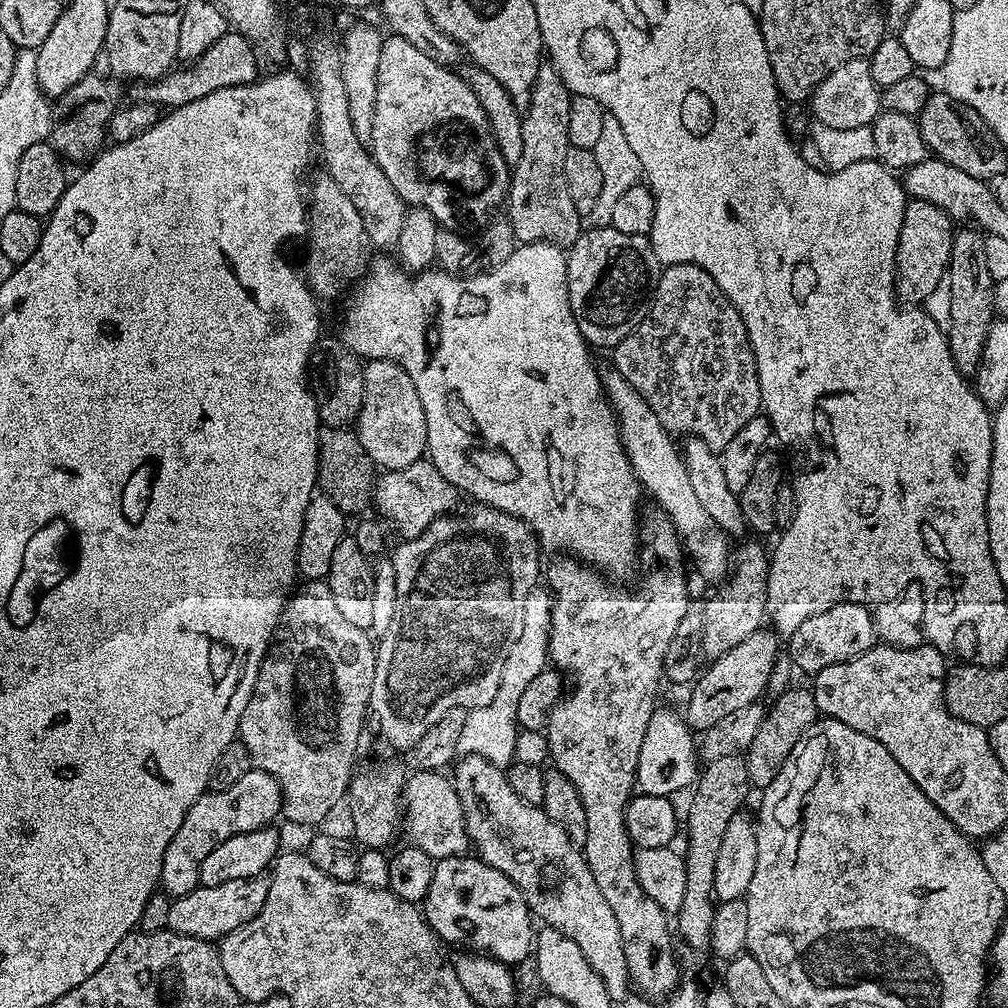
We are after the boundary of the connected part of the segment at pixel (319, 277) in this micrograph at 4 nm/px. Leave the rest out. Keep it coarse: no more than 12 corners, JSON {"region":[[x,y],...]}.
{"region":[[326,170],[312,180],[302,275],[320,298],[369,267],[362,214]]}

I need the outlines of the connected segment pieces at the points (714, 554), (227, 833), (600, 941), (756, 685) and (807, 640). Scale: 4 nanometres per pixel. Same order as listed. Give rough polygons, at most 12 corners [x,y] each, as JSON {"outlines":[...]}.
{"outlines":[[[615,367],[600,374],[640,487],[665,508],[704,580],[729,537],[690,487],[673,433]],[[255,766],[205,792],[166,846],[159,887],[201,887],[200,864],[226,838],[269,827],[283,802]],[[455,765],[475,855],[578,942],[612,1001],[622,930],[583,851],[505,769]],[[761,630],[691,685],[686,723],[706,730],[765,695],[782,652]],[[839,604],[786,640],[809,674],[866,654],[877,643],[872,613]]]}

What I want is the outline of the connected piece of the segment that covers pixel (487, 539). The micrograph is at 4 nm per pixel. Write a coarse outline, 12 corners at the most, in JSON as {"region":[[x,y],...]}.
{"region":[[438,517],[390,556],[371,723],[396,748],[494,702],[532,529]]}

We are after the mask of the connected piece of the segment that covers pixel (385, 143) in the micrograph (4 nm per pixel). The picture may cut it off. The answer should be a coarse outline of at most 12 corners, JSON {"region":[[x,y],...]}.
{"region":[[389,35],[372,157],[444,230],[487,225],[510,166],[470,86]]}

